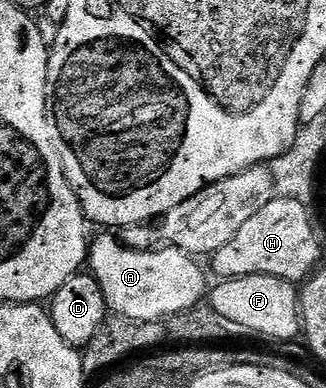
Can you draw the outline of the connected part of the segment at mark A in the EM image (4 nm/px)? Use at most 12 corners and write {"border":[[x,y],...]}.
{"border":[[104,234],[87,267],[115,315],[162,320],[205,299],[204,272],[175,246]]}

